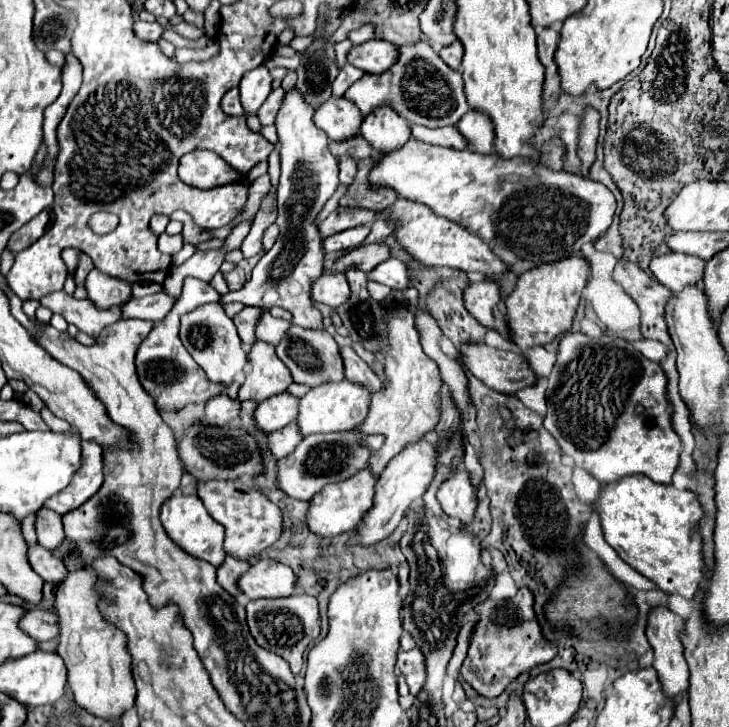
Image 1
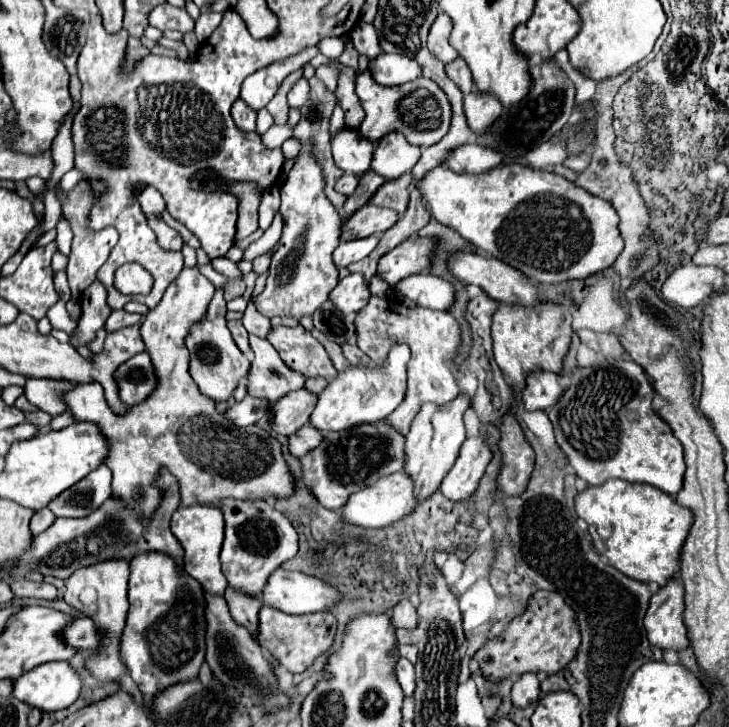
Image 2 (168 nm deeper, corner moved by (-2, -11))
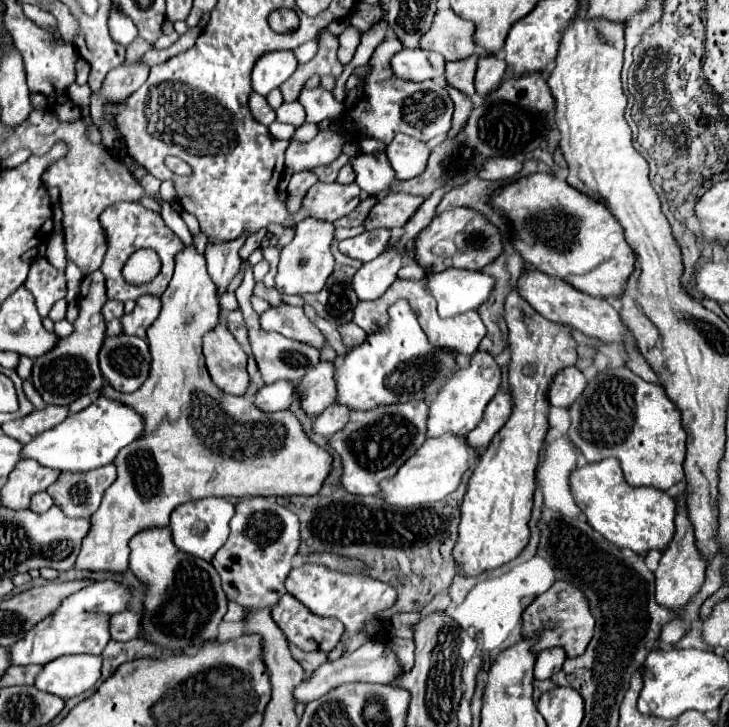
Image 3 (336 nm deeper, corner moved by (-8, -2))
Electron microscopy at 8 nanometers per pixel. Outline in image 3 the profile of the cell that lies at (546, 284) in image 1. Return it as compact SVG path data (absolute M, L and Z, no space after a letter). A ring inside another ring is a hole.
M508 294L504 302L504 320L508 326L508 382L512 396L512 414L494 436L486 454L482 454L462 502L462 522L454 558L458 570L476 576L488 568L498 568L516 558L528 542L528 520L532 510L534 474L540 448L548 430L546 390L552 376L576 364L576 342L570 328L550 322L528 306L518 294Z

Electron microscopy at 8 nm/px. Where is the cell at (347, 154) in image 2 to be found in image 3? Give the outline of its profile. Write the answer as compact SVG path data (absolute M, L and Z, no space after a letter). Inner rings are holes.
M358 152L354 158L350 158L350 166L356 172L356 184L368 194L380 194L388 190L390 182L394 180L394 170L384 152Z

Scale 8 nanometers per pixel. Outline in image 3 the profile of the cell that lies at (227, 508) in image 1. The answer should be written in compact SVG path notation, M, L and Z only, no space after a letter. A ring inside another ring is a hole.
M250 496L240 500L236 504L236 514L230 522L230 538L212 558L212 566L222 578L222 590L226 592L228 600L234 600L240 606L252 610L274 606L286 594L284 580L292 568L292 556L298 552L298 546L300 546L300 520L294 512L290 512L278 502L272 502L266 496Z

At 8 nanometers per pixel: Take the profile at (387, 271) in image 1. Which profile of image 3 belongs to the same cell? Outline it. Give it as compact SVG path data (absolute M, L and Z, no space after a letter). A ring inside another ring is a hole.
M448 268L444 272L430 272L426 274L426 290L434 296L438 302L438 312L440 318L456 316L468 310L476 310L482 302L486 302L490 290L492 290L494 280L482 272L472 272L472 270L460 270L460 268Z

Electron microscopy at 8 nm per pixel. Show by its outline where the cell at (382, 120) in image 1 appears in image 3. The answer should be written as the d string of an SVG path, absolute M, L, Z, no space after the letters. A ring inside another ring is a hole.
M396 134L386 146L386 156L396 172L396 180L408 180L424 172L430 150L424 142L408 134Z

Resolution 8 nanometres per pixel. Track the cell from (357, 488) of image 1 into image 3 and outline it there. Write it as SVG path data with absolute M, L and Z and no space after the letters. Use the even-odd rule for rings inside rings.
M446 434L444 438L430 438L400 466L392 478L380 482L380 498L398 508L414 508L438 502L458 488L462 474L474 466L476 460L476 452L466 444L464 438L456 438L452 434Z

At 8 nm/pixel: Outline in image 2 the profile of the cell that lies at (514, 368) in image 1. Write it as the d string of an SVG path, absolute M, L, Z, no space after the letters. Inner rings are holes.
M536 371L530 373L526 387L520 395L526 411L546 411L562 397L564 387L558 381L556 373L550 371Z

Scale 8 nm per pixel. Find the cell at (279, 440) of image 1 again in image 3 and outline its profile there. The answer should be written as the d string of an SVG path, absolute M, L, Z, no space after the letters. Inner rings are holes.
M332 404L328 406L312 424L312 432L314 434L322 434L322 436L332 436L336 434L336 430L342 430L348 422L348 414L350 410L344 410L344 406L340 404Z

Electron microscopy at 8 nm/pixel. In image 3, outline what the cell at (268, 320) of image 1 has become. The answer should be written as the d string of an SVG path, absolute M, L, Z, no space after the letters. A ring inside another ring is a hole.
M308 172L292 174L290 184L288 184L288 202L286 202L286 208L290 214L296 214L300 210L308 188L314 186L316 182L318 182L318 178L314 174L308 174Z

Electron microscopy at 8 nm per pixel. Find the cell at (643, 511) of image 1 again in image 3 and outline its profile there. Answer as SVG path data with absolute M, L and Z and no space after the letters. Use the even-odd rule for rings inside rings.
M616 458L576 468L570 474L570 492L578 508L588 518L588 524L620 548L630 548L632 552L646 556L650 550L664 552L668 542L674 538L674 518L678 512L676 498L668 496L664 490L630 486L622 476L622 468Z

